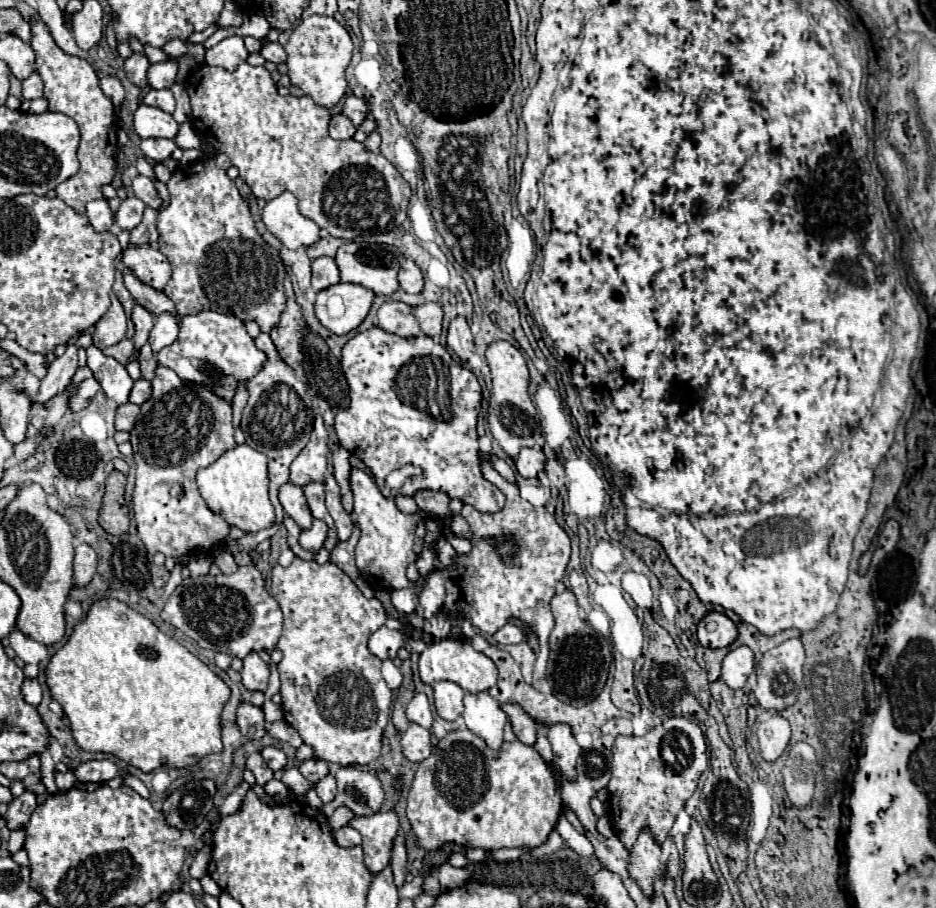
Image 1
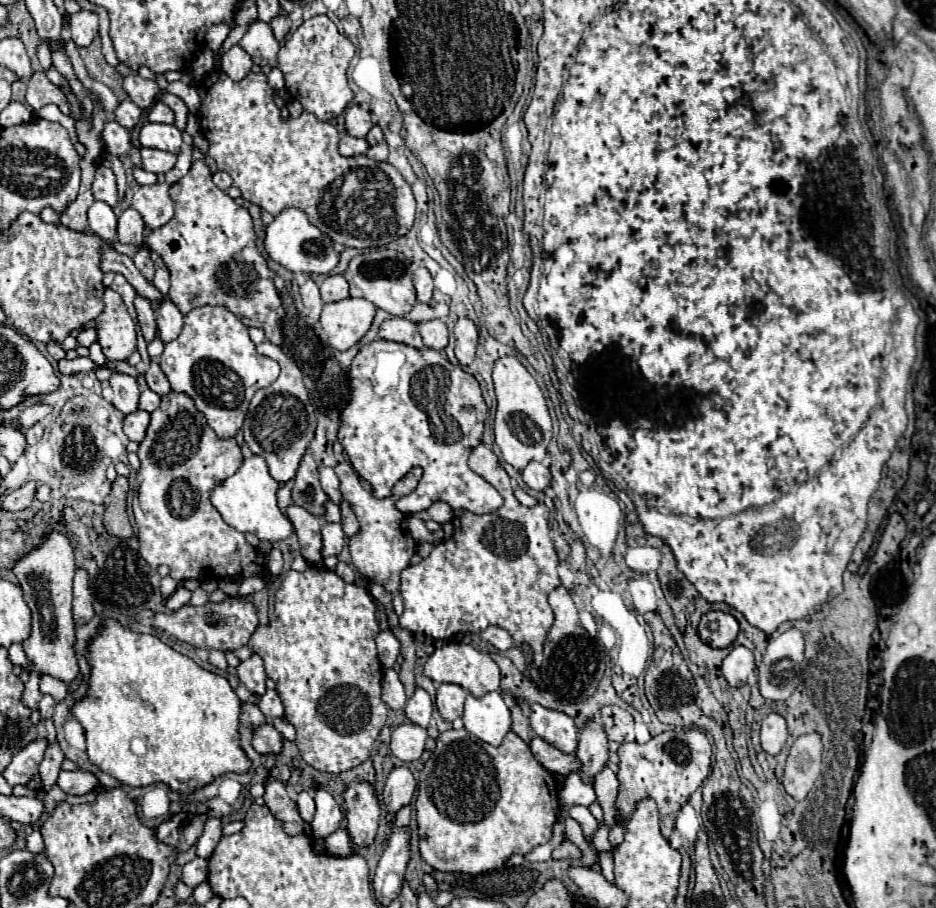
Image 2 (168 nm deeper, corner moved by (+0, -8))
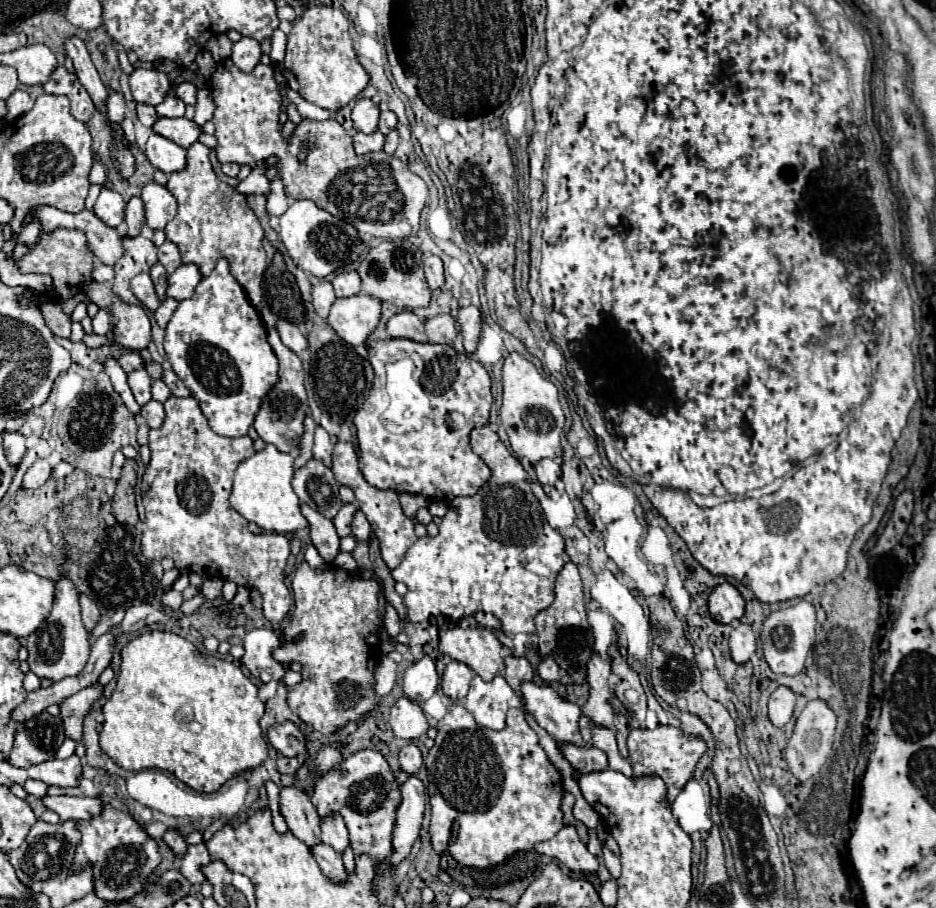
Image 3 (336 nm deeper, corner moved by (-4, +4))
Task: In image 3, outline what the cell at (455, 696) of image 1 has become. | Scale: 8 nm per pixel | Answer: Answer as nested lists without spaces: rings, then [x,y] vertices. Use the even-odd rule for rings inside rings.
[[[450,660],[446,664],[444,674],[442,674],[442,690],[444,690],[444,694],[450,696],[456,702],[464,700],[466,694],[468,694],[472,676],[474,676],[474,670],[470,670],[466,664],[462,664],[458,660]]]

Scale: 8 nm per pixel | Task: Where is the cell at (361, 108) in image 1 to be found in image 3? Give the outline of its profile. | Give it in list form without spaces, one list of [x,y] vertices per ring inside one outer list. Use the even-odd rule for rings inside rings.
[[[358,100],[354,110],[352,110],[352,120],[354,120],[354,126],[356,130],[364,132],[364,134],[372,134],[378,130],[378,104],[372,102],[372,100]]]

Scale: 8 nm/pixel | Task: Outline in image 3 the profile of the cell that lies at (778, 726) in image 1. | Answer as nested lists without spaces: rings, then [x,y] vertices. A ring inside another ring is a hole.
[[[778,686],[768,702],[768,714],[774,726],[784,726],[794,712],[796,706],[796,694],[788,686]]]

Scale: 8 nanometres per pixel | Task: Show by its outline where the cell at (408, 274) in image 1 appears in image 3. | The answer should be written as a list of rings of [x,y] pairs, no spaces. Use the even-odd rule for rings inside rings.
[[[426,256],[424,272],[426,272],[426,280],[432,290],[444,286],[444,268],[442,268],[442,260],[438,256]]]

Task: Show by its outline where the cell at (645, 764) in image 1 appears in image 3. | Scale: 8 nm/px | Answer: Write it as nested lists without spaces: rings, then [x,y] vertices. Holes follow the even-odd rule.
[[[660,724],[654,730],[632,730],[628,736],[628,752],[634,776],[660,776],[668,786],[668,800],[674,802],[684,784],[692,778],[696,762],[706,752],[706,744],[700,738],[686,738],[680,728]]]

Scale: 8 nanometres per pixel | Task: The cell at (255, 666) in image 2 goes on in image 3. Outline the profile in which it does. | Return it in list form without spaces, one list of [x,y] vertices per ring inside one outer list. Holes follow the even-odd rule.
[[[256,628],[246,632],[242,646],[244,646],[242,664],[250,670],[252,676],[260,678],[262,682],[282,680],[284,666],[272,658],[272,650],[280,646],[280,640],[274,634],[274,630]]]

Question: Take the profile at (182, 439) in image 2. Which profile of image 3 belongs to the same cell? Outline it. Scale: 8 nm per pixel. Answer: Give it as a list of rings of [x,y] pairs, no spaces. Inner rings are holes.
[[[170,396],[164,404],[166,420],[162,428],[150,430],[150,450],[152,460],[144,472],[144,494],[142,504],[146,508],[144,520],[144,536],[142,536],[142,554],[150,560],[162,560],[170,556],[178,570],[196,572],[202,578],[222,578],[234,584],[246,584],[248,588],[256,588],[264,602],[264,616],[270,622],[282,622],[288,618],[292,610],[292,594],[284,584],[284,568],[290,556],[290,540],[284,534],[266,532],[266,534],[252,534],[248,530],[248,520],[242,518],[228,502],[232,490],[232,476],[236,466],[250,458],[256,450],[250,436],[242,438],[224,438],[210,430],[198,400],[188,398],[174,398]]]

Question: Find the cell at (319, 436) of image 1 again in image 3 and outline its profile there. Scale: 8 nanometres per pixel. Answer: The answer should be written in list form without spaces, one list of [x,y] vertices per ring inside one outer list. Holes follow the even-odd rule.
[[[308,460],[306,466],[298,468],[292,480],[292,488],[298,494],[300,502],[308,504],[326,518],[334,518],[342,508],[338,494],[340,482],[334,482],[334,474],[318,460]]]

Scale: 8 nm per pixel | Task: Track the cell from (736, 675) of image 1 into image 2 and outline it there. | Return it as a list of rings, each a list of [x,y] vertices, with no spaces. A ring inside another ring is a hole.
[[[734,646],[730,650],[730,654],[724,658],[720,670],[730,686],[740,688],[746,684],[748,676],[754,672],[754,668],[756,668],[754,666],[754,654],[744,646]]]

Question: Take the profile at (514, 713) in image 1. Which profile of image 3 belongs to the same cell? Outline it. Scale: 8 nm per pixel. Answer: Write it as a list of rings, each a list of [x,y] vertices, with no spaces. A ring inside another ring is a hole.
[[[560,744],[566,760],[572,764],[574,770],[578,770],[580,774],[590,774],[590,772],[602,772],[608,768],[608,756],[594,748],[580,748],[580,746],[572,746],[572,744]]]

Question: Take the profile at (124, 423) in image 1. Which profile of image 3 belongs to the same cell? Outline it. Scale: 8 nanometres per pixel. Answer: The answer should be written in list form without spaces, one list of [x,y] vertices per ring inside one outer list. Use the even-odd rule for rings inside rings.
[[[150,400],[146,406],[142,406],[142,414],[140,414],[140,422],[146,422],[150,428],[158,428],[164,422],[164,406],[156,400]]]

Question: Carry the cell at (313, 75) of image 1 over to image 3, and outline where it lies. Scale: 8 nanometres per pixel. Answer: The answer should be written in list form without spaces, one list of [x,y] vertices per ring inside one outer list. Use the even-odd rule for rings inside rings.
[[[312,6],[292,24],[292,30],[288,32],[282,72],[288,78],[290,88],[300,92],[300,96],[308,102],[326,110],[340,110],[370,82],[368,72],[356,58],[348,26],[350,22],[340,8]]]

